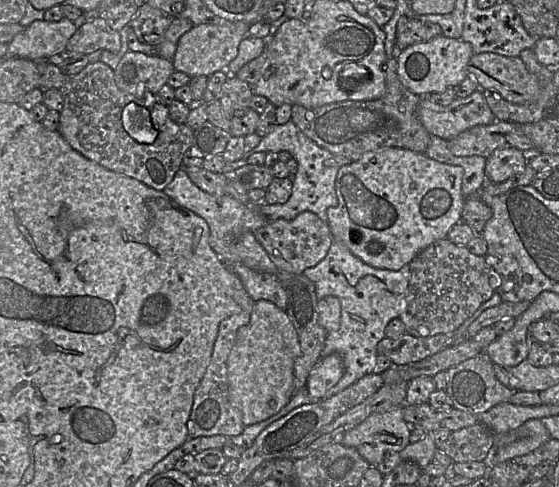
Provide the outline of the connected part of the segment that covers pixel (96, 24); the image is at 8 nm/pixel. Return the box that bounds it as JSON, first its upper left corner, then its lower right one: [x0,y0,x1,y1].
[47,17,121,67]

